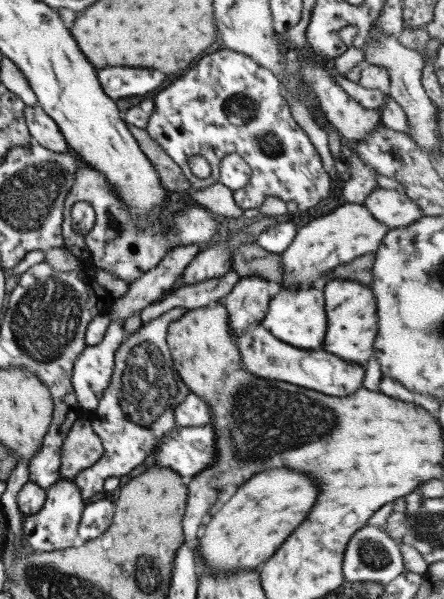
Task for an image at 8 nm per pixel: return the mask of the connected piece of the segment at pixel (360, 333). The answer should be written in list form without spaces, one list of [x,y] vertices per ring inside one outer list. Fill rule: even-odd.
[[[334,278],[321,284],[326,314],[326,331],[321,350],[342,358],[344,362],[360,364],[364,367],[372,356],[374,337],[376,336],[376,300],[368,285],[351,279]]]

